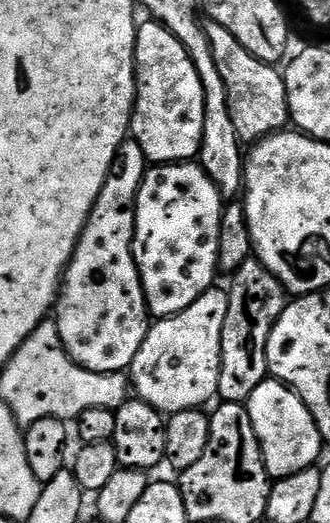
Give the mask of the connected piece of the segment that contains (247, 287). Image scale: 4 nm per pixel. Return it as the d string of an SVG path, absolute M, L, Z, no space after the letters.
M250 259L232 274L233 286L228 286L229 306L227 319L223 323L223 343L221 344L221 374L217 397L222 402L248 402L251 391L259 387L269 376L267 363L267 339L271 339L271 331L275 323L283 315L287 304L287 291L263 267L263 263Z

